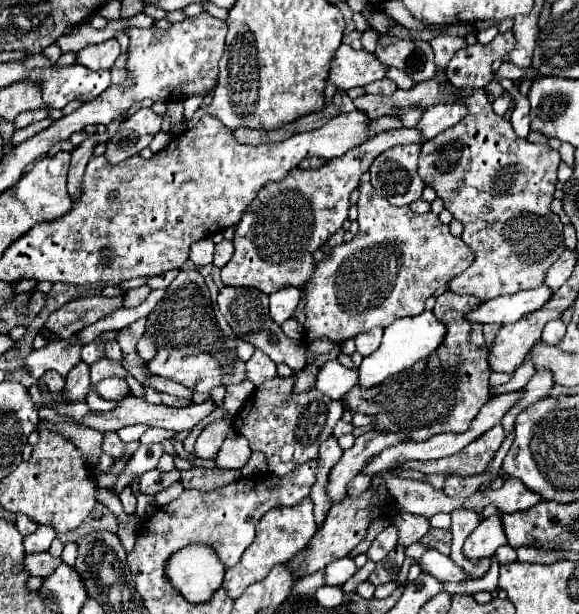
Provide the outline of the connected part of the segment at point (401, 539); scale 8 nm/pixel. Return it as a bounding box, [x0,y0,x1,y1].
[394,514,430,546]

